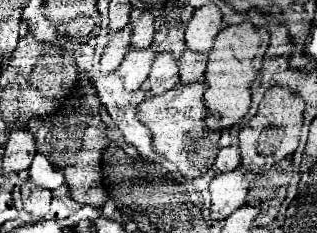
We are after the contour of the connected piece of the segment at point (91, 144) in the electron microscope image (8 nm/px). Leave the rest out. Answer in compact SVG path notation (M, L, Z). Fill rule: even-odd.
M81 76L79 94L83 94L87 98L67 100L65 108L59 108L59 112L53 118L31 120L27 128L35 136L37 150L51 162L51 166L55 166L55 170L59 170L65 176L67 186L69 186L69 182L77 184L77 186L69 186L71 198L79 204L103 206L107 200L107 194L105 194L105 188L99 186L99 184L103 184L101 152L109 144L109 140L105 134L105 124L101 120L101 102L99 102L95 86L91 84L91 76ZM79 180L83 180L83 186L97 186L97 188L83 188L79 184Z

